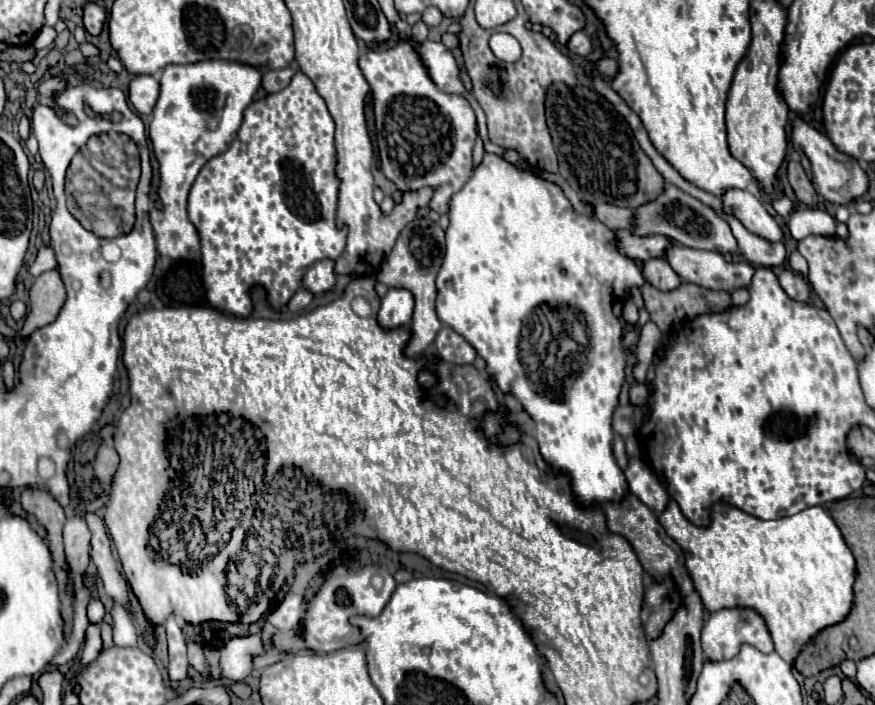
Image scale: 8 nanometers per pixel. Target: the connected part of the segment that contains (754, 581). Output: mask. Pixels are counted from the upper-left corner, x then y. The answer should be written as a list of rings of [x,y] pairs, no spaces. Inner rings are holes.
[[[671,500],[669,510],[659,516],[659,522],[667,534],[685,550],[685,566],[691,574],[695,590],[701,596],[703,608],[717,612],[723,608],[753,608],[757,610],[767,630],[773,638],[775,652],[793,666],[799,652],[809,644],[809,640],[825,630],[827,626],[843,622],[853,608],[853,582],[855,582],[855,558],[847,548],[837,524],[822,506],[807,508],[795,516],[783,516],[777,520],[759,520],[751,514],[741,512],[725,502],[719,502],[711,510],[709,528],[693,526]]]

